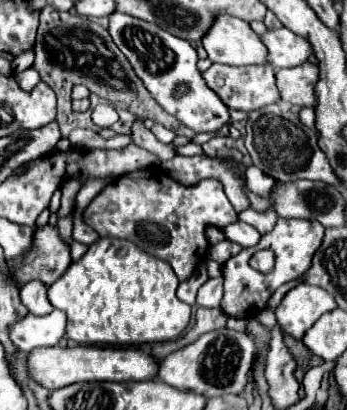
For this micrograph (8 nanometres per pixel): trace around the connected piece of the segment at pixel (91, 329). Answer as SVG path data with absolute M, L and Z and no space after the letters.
M98 239L88 247L82 259L74 261L68 271L48 289L50 303L64 311L68 317L68 339L80 345L117 345L132 346L142 343L156 343L156 341L174 341L186 329L190 321L190 305L182 303L176 297L178 277L172 267L148 255L138 245L126 239Z

